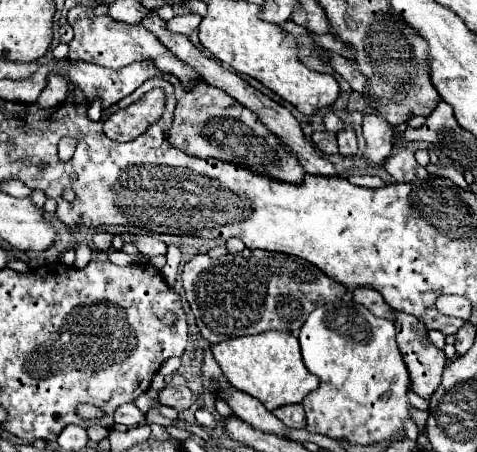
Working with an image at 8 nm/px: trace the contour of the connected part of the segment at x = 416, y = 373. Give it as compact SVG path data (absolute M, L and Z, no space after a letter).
M397 314L397 346L403 354L405 366L409 370L411 388L421 398L431 398L431 394L441 384L441 374L447 364L447 356L443 350L435 348L427 338L427 328L421 326L417 318L409 314Z

